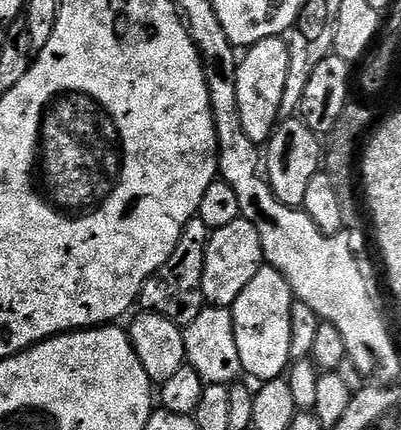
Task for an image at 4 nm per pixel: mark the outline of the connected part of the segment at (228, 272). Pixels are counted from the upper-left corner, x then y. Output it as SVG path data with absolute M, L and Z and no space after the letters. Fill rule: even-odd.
M239 216L235 223L227 223L227 227L212 230L207 243L207 259L203 259L203 295L206 306L215 309L232 307L235 299L243 295L243 287L255 279L264 264L263 243L259 243L259 231L255 231L255 223Z

